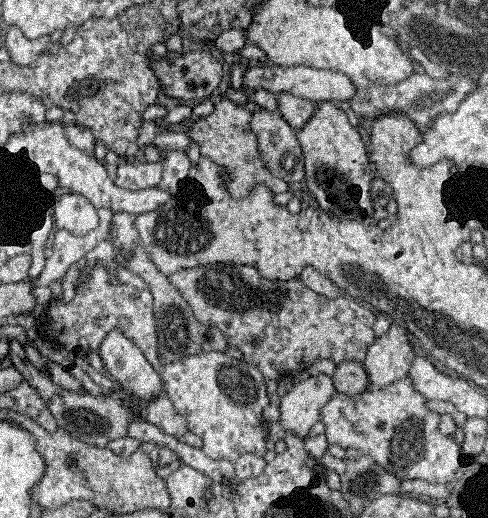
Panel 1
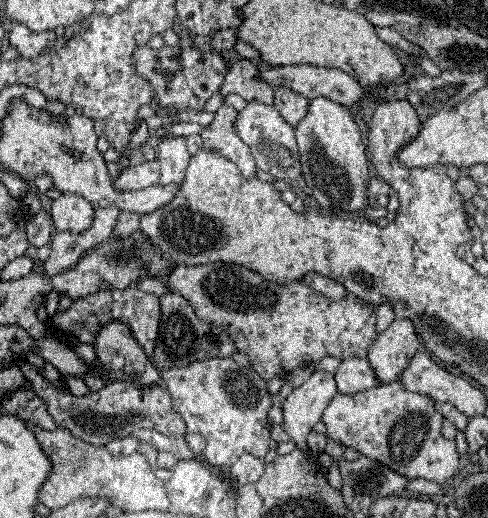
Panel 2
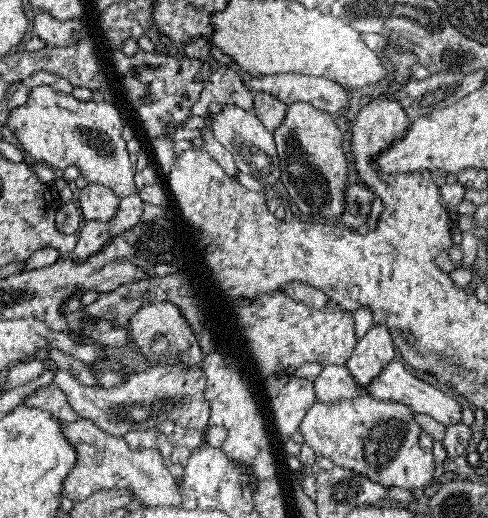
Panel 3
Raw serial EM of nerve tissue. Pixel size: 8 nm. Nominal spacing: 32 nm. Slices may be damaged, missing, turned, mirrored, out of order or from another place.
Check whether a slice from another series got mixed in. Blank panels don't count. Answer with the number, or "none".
none

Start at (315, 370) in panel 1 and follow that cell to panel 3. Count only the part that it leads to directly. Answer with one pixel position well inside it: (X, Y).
(311, 371)

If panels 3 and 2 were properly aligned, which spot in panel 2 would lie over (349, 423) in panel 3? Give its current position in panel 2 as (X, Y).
(373, 414)

